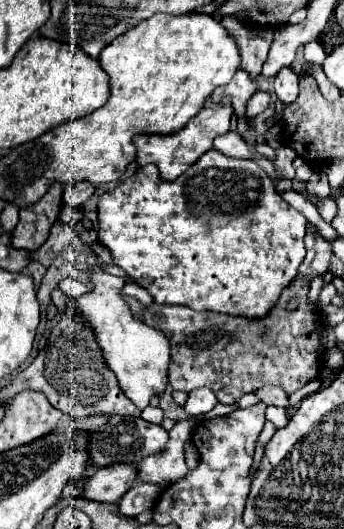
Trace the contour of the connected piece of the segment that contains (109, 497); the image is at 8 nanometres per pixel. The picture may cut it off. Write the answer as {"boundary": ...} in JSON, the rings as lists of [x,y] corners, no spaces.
{"boundary":[[[118,463],[118,465],[102,467],[92,477],[86,479],[80,497],[100,503],[118,503],[120,497],[134,483],[136,483],[136,471],[130,465]]]}

